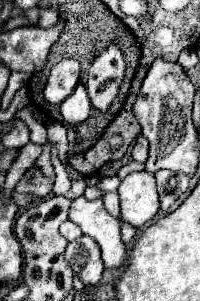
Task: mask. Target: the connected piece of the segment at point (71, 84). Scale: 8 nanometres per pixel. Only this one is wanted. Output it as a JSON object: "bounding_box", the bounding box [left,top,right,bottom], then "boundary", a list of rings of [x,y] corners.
{"bounding_box":[44,60,80,104],"boundary":[[[76,60],[58,62],[52,68],[50,78],[46,82],[46,88],[44,88],[46,100],[52,104],[60,104],[66,96],[72,94],[78,80],[80,80],[80,64]]]}

